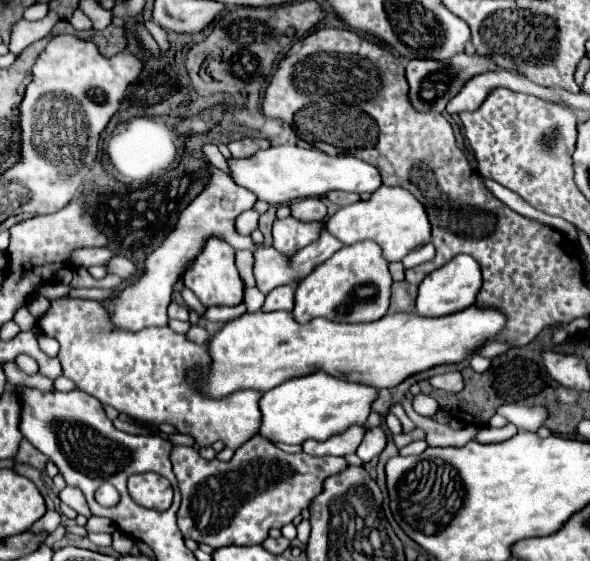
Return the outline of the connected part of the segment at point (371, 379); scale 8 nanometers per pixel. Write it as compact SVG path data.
M476 306L442 318L386 314L386 318L368 324L336 324L314 318L306 326L300 326L290 312L246 312L208 340L208 372L198 364L186 370L186 378L190 384L198 384L206 398L224 398L236 390L266 392L288 378L318 370L348 382L392 388L416 372L472 356L474 348L502 328L504 316L498 310Z

